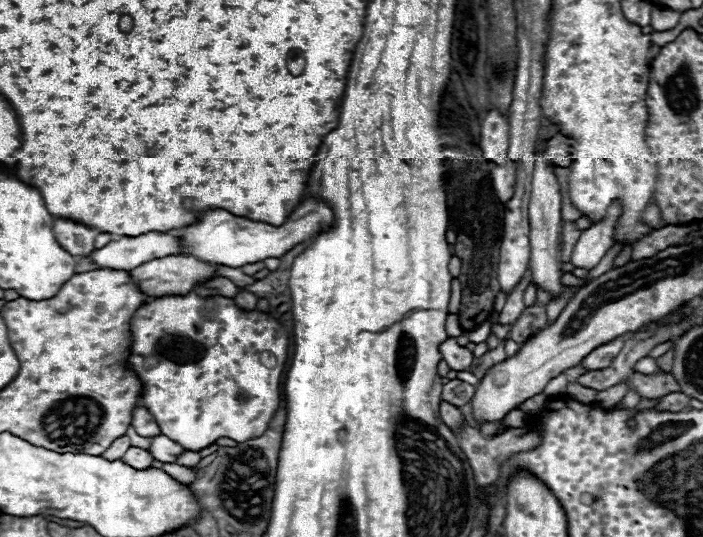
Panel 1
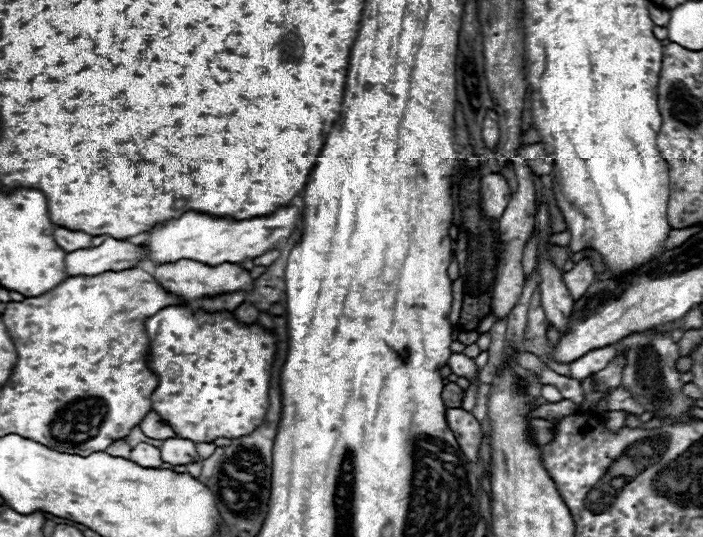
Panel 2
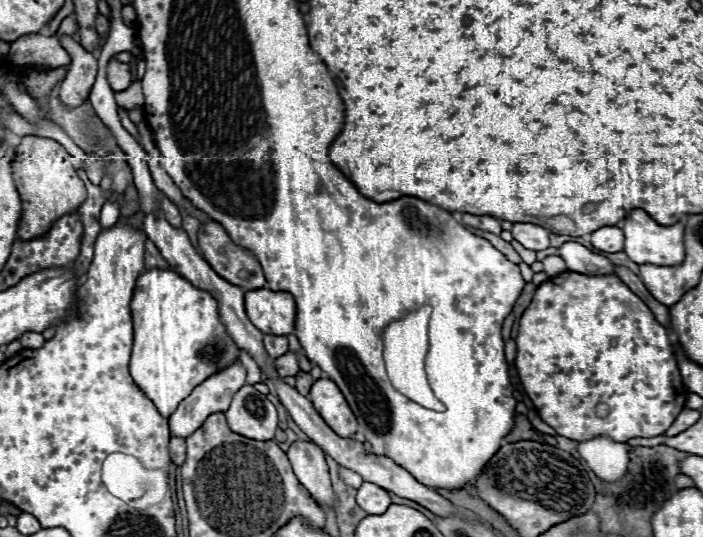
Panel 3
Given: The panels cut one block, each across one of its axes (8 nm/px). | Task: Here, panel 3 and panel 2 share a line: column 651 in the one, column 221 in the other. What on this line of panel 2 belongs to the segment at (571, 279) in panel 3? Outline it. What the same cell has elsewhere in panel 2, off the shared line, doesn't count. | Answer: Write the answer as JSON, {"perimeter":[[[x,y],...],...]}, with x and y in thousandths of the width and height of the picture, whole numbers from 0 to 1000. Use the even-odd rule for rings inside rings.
{"perimeter":[[[270,566],[265,570],[236,570],[228,581],[222,581],[219,588],[208,592],[205,600],[205,615],[211,622],[211,637],[213,637],[213,659],[211,659],[211,682],[213,689],[225,700],[225,719],[216,730],[216,764],[228,771],[228,778],[248,801],[250,812],[270,819],[276,827],[284,823],[304,823],[307,816],[341,816],[341,812],[353,812],[356,804],[361,804],[378,778],[381,767],[381,726],[384,726],[384,700],[387,700],[387,674],[393,663],[393,626],[387,618],[381,618],[378,611],[373,611],[370,603],[341,603],[336,600],[333,585],[327,581],[290,581],[290,577],[276,577]]]}

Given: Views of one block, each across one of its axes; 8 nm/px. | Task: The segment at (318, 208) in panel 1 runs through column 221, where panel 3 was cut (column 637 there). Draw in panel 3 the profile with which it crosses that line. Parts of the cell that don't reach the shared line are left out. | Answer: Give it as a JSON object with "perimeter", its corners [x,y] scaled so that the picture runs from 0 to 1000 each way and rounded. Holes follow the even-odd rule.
{"perimeter":[[[902,391],[888,413],[882,413],[888,428],[888,469],[905,492],[933,492],[933,495],[967,495],[973,488],[973,417],[964,413],[959,421],[942,421],[927,410],[916,391]]]}

